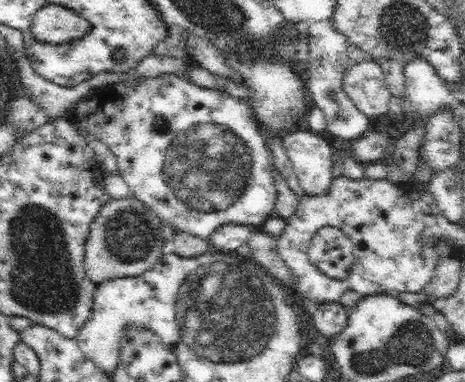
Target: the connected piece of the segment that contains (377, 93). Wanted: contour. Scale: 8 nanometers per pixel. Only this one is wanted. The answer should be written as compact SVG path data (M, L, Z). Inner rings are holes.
M367 56L345 71L343 91L368 118L387 113L392 95L380 63Z

